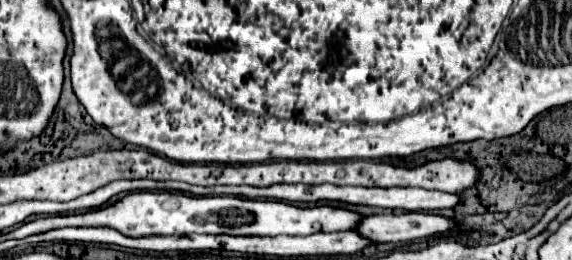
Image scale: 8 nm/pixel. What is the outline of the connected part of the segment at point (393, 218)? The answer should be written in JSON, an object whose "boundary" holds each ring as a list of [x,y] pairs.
{"boundary":[[[373,214],[359,220],[355,232],[369,236],[373,242],[409,242],[415,238],[427,238],[433,234],[443,234],[455,226],[455,218],[445,218],[437,214]]]}

